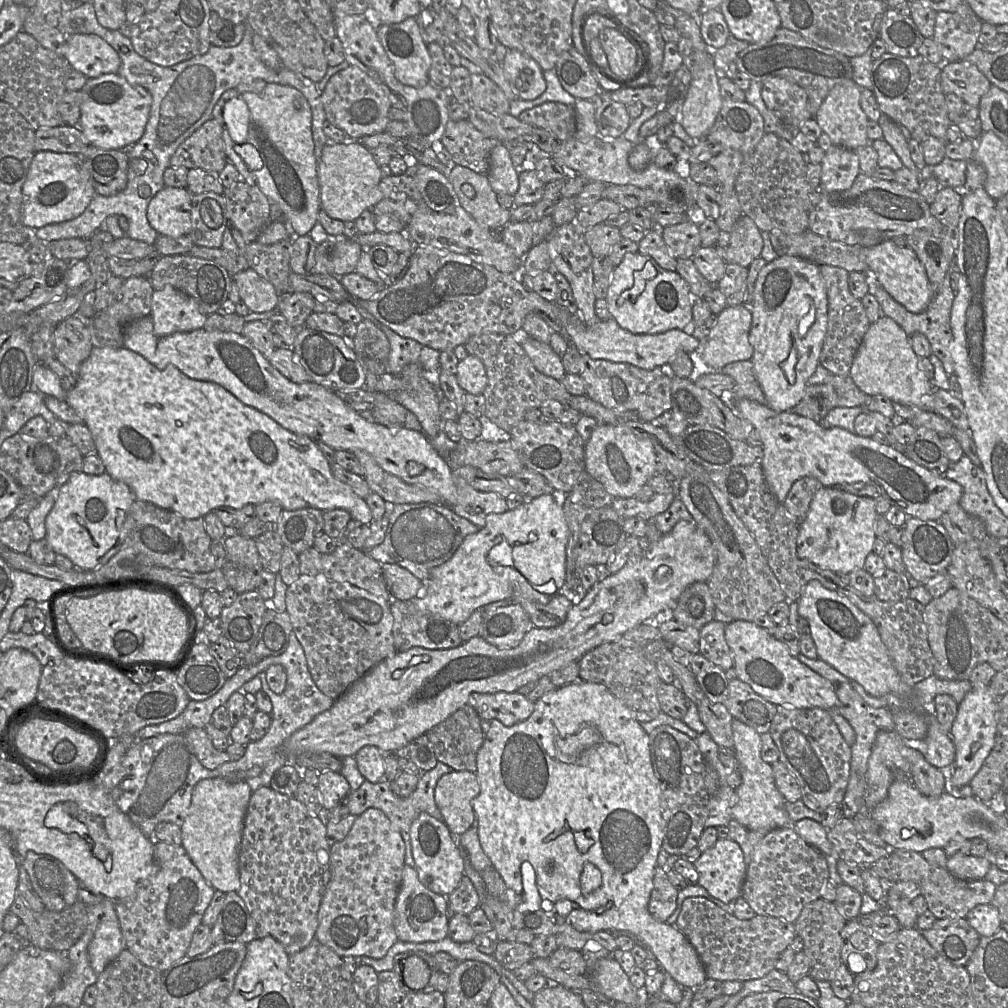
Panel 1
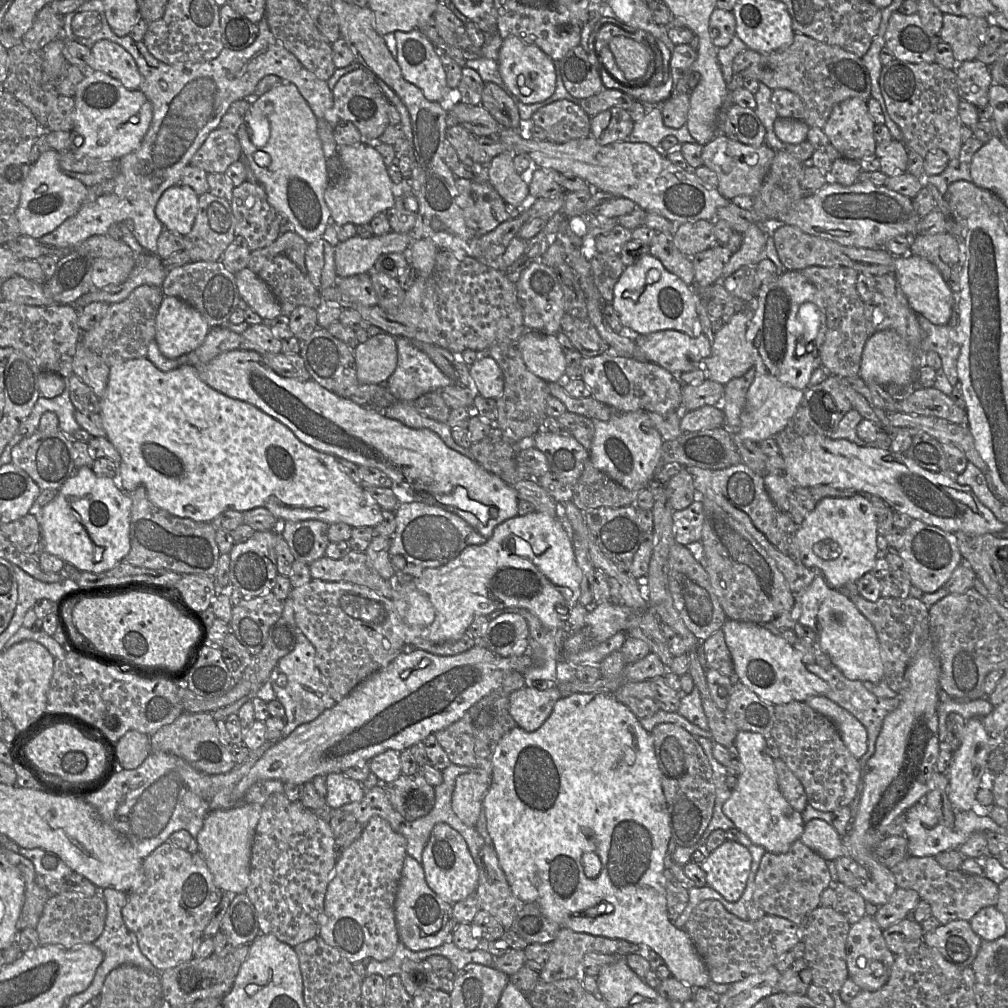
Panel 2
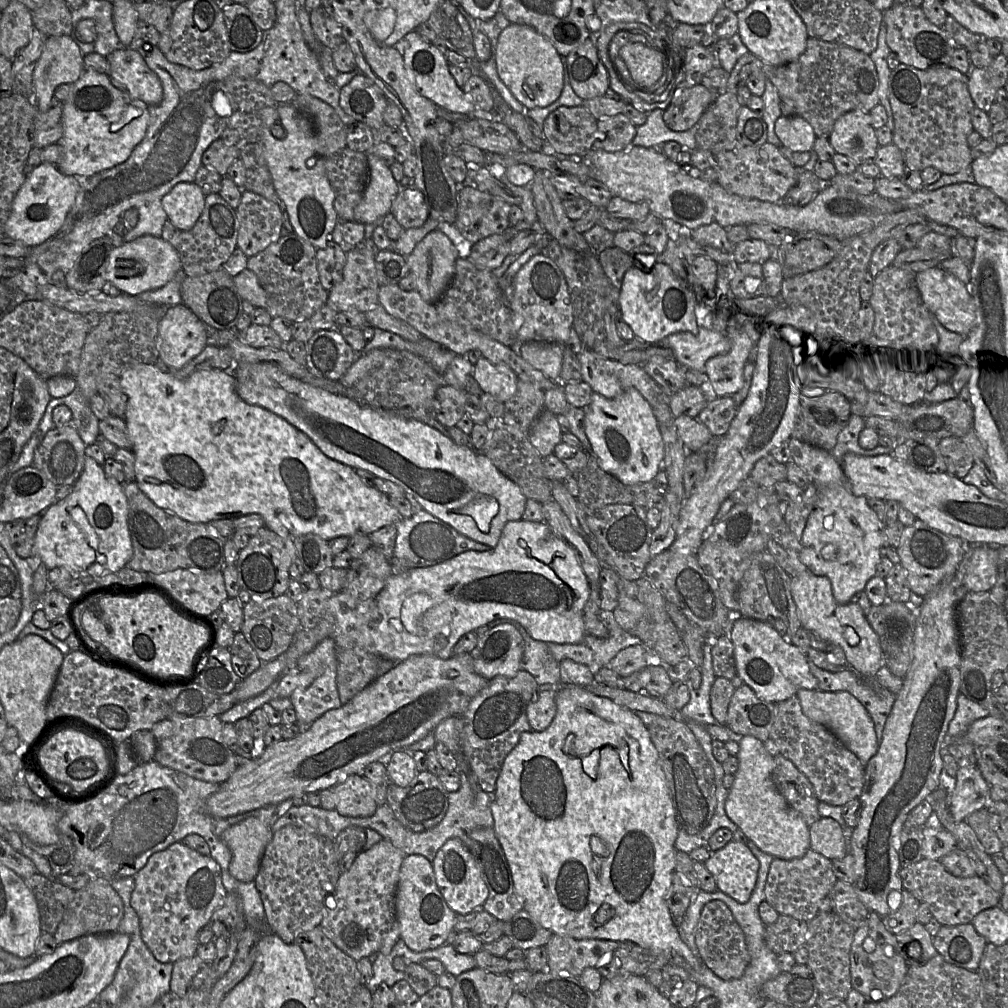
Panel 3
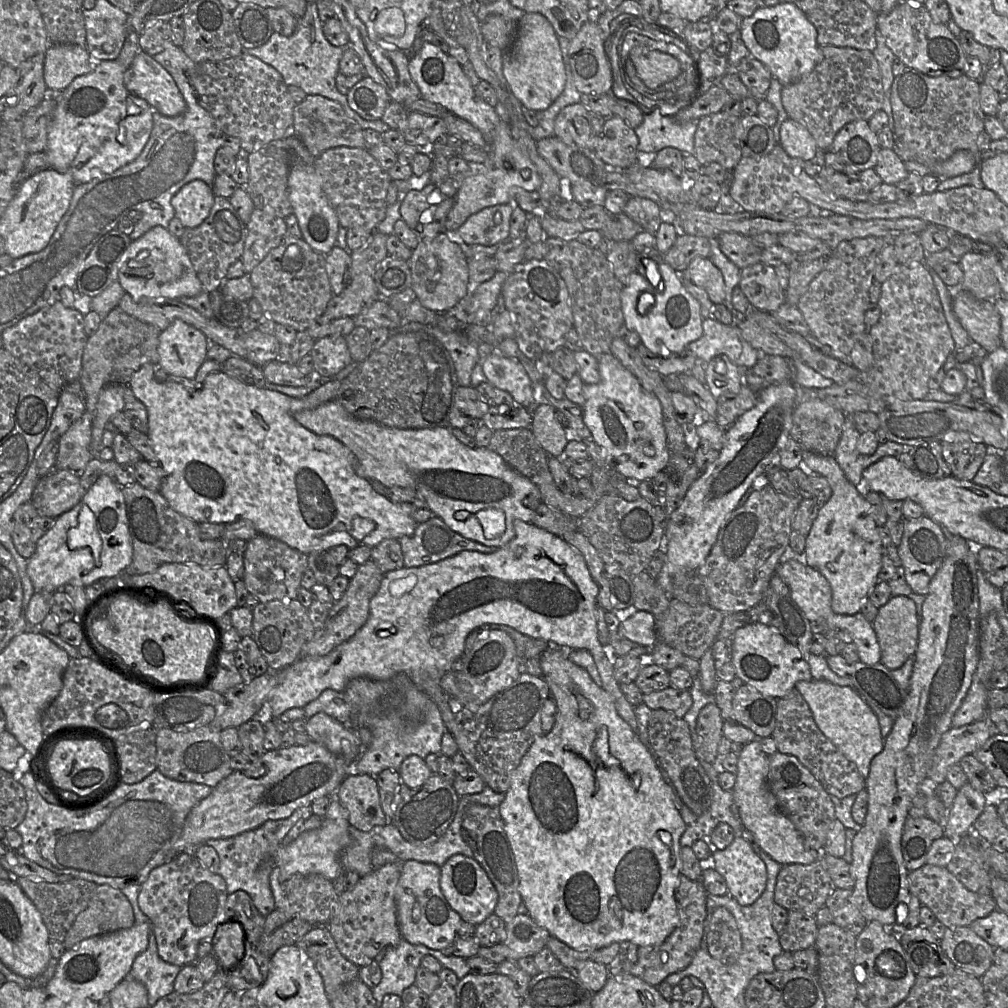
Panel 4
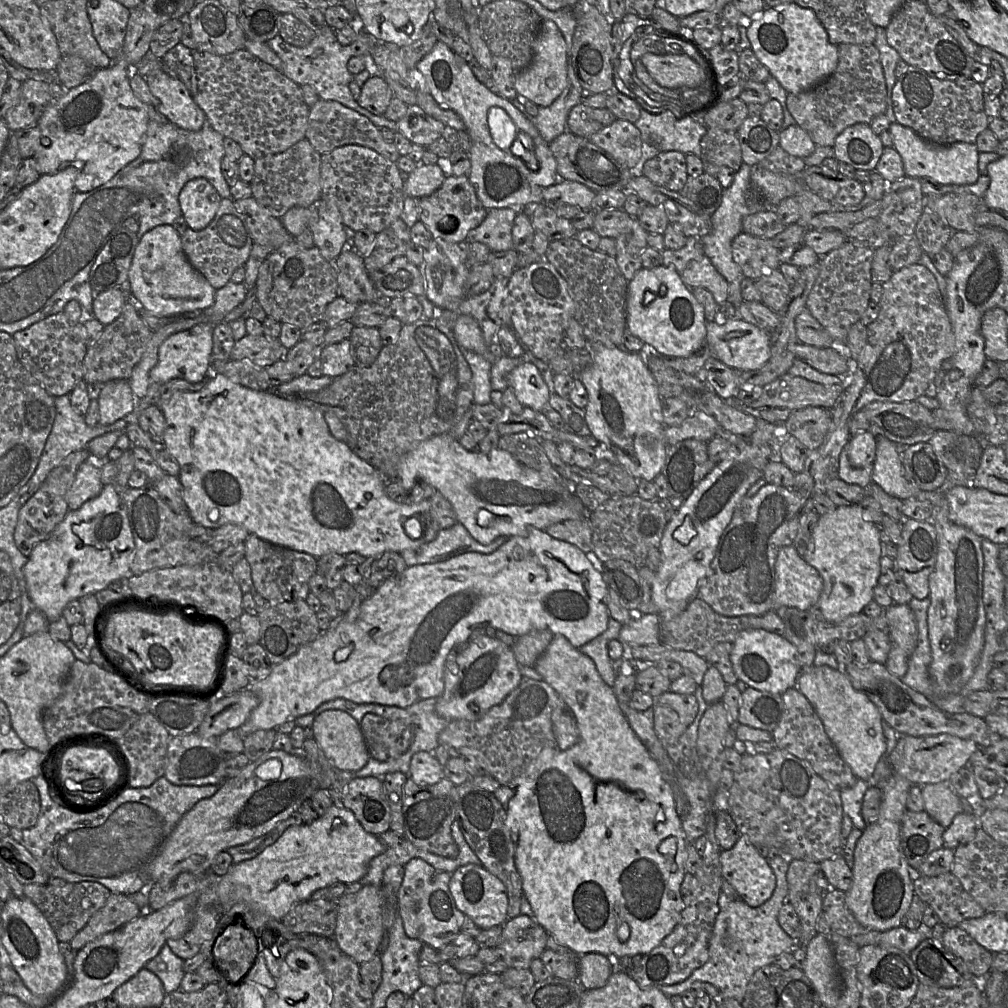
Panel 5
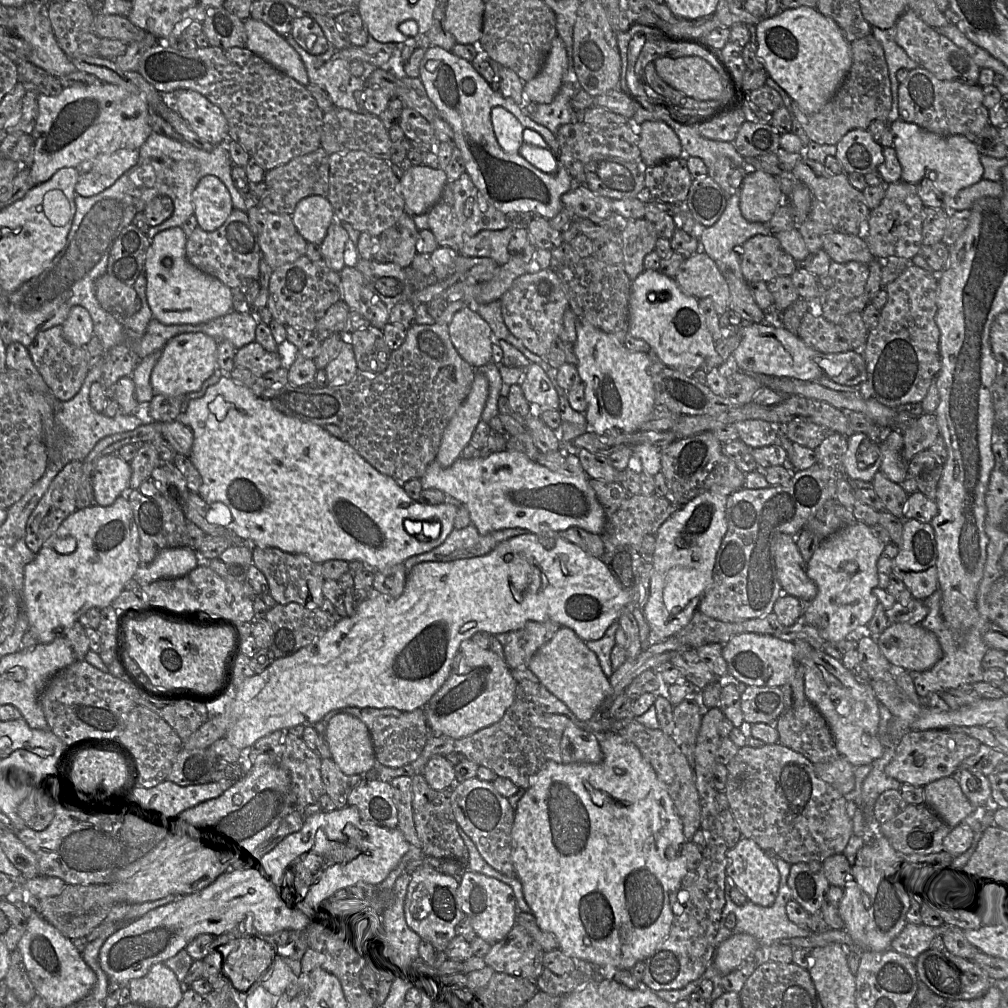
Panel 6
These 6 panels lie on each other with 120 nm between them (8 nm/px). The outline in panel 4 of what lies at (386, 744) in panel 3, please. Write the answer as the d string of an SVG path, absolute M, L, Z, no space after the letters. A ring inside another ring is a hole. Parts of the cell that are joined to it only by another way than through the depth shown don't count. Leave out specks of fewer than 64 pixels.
M314 741L268 750L256 761L251 761L245 770L233 771L222 779L206 798L191 809L175 844L175 853L194 853L198 846L208 840L234 837L256 829L268 820L288 818L297 808L311 805L314 799L333 795L347 774L349 763Z

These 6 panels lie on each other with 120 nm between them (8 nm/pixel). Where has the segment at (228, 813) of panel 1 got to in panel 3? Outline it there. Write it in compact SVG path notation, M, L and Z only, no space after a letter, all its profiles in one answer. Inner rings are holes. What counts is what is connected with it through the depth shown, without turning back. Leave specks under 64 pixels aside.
M249 817L226 829L221 838L231 852L229 873L238 881L254 881L272 830L261 820Z

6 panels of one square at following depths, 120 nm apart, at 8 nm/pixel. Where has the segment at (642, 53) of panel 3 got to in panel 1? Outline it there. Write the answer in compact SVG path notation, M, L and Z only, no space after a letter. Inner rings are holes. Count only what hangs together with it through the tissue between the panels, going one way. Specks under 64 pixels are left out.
M605 28L598 35L601 46L607 56L609 67L621 80L628 79L640 71L642 62L641 44L629 34L620 33L619 29Z

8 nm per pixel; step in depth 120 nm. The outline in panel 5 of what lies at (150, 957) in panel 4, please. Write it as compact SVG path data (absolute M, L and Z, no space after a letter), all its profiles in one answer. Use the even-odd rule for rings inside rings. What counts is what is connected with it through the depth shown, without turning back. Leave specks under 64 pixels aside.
M165 944L144 968L159 977L165 993L169 994L180 989L181 980L185 974L183 964L184 960L175 955Z

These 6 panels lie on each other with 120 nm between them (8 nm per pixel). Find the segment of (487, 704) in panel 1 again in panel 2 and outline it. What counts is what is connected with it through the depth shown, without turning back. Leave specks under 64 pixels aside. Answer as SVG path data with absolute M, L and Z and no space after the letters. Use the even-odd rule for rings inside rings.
M556 686L545 690L537 690L535 688L523 687L513 691L509 695L509 713L517 727L528 732L537 730L549 717L555 702L565 696Z

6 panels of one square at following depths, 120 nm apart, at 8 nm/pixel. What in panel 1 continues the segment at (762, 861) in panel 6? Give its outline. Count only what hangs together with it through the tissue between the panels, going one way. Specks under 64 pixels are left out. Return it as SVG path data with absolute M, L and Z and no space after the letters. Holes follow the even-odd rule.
M719 838L711 848L701 853L694 866L699 874L698 885L705 888L711 896L724 903L735 901L741 896L747 865L744 861L744 853L737 842Z

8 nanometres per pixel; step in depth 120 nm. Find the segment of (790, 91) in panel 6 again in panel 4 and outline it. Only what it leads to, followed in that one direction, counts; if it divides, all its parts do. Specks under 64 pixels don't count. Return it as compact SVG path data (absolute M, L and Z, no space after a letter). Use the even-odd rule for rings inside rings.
M781 1L775 6L758 7L752 16L742 19L740 32L749 52L768 68L771 75L782 86L798 82L804 76L807 76L823 59L820 45L817 43L815 26L807 19L804 12L793 3Z

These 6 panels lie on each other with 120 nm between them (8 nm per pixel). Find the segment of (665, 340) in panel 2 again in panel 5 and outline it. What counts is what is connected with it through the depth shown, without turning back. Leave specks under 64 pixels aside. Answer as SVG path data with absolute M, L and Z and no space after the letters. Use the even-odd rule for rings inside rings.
M742 319L726 320L723 324L706 321L705 348L712 357L735 370L757 370L770 358L771 334Z

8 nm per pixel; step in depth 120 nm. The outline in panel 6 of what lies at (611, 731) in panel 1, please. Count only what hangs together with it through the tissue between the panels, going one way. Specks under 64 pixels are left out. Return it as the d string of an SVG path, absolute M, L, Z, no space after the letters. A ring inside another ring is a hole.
M560 627L552 639L534 654L528 668L581 721L591 720L610 696L609 678L604 674L597 656L569 628ZM615 732L594 733L599 740L603 760L597 764L565 764L547 761L533 777L533 783L526 789L515 809L512 829L512 861L516 876L523 888L525 900L539 927L551 933L559 944L559 949L574 960L584 960L603 971L631 970L639 961L645 961L669 935L674 921L670 903L672 893L678 894L683 887L683 877L689 871L686 860L686 843L683 824L676 807L658 778L651 764L639 749Z

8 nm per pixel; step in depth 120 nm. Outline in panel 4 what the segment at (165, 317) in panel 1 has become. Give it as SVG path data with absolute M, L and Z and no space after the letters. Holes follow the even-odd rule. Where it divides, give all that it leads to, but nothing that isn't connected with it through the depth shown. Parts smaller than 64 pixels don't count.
M177 319L160 331L158 365L168 374L193 379L207 359L208 347L201 330Z

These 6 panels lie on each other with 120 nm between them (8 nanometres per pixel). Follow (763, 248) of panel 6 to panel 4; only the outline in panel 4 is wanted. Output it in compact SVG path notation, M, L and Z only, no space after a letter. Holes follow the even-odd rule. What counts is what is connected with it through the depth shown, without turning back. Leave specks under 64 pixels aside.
M724 232L717 237L721 251L740 269L761 262L762 249L750 237L739 233Z

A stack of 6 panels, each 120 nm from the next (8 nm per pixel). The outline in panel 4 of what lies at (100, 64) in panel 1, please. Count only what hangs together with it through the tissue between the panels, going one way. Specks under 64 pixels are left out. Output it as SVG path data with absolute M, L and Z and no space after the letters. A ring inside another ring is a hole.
M139 50L130 69L131 80L127 89L149 103L153 110L169 117L186 109L186 103L170 73L153 56Z

